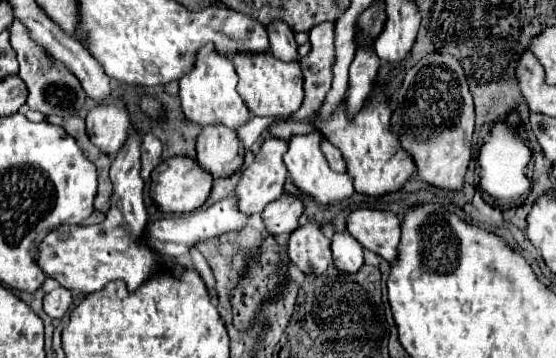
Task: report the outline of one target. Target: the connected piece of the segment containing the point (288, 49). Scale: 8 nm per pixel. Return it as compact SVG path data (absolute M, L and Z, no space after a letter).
M273 20L267 26L267 32L269 32L269 48L275 58L285 60L285 62L299 58L293 30L283 20Z

